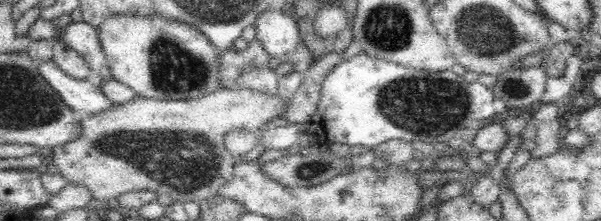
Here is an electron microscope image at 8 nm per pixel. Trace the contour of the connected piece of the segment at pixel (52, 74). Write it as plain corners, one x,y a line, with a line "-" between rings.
56,62
37,63
37,70
76,115
97,114
111,108
112,102
101,93
95,78
73,78
61,70

